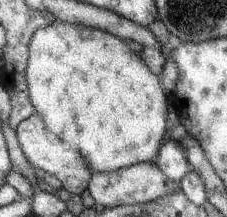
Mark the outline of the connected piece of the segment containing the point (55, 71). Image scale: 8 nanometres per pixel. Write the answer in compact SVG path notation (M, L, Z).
M55 19L51 24L37 28L31 35L28 42L28 57L26 60L26 90L28 93L28 100L33 105L34 112L37 113L44 122L46 128L55 133L62 141L73 145L86 160L89 171L93 174L100 172L113 172L114 170L131 166L135 163L142 163L150 161L158 148L162 145L163 130L165 130L165 94L159 88L159 80L148 65L144 63L141 56L137 56L135 52L131 52L123 40L119 37L115 38L111 33L102 31L101 29L94 29L87 25L79 23L66 23Z

